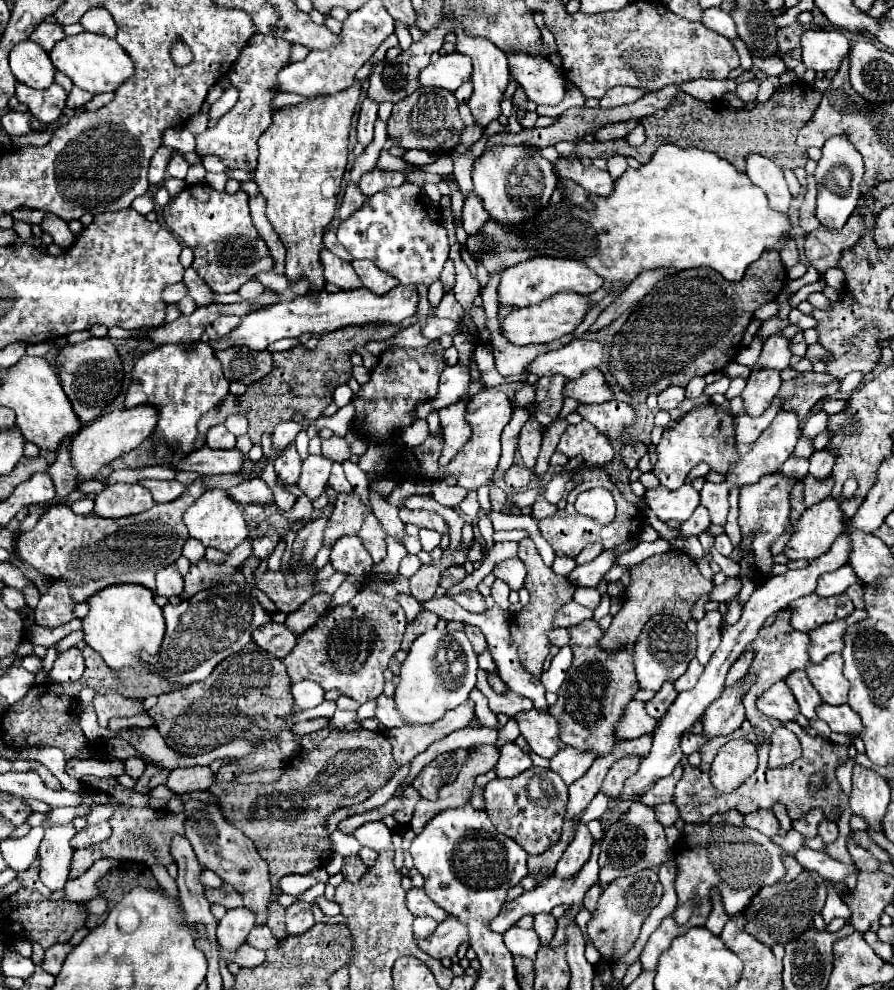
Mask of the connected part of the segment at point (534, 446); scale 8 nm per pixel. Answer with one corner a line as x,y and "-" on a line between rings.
529,418
525,422
525,426
521,428
521,436
519,436
519,452
523,458
523,464
533,468
537,454
541,448
541,432
539,432
539,424
535,418

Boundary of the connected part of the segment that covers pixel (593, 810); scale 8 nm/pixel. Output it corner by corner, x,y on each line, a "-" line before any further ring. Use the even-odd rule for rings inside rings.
599,791
597,796
581,813
581,822
587,824
591,820
599,819
606,811
609,798

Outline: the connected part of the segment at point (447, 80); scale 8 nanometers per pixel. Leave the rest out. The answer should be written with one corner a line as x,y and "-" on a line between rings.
461,52
441,54
437,62
431,62
419,76
419,82
423,86
437,86
455,92
463,82
471,78
473,66
471,58

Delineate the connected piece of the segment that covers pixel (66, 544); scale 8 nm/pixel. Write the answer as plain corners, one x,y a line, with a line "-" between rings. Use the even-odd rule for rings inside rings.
197,478
187,486
181,498
169,504
155,504
139,516
121,518
121,524
119,520
101,518
95,512
77,516
67,504
53,506
33,530
17,536
15,548
17,554
45,578
69,582
69,594
73,594
73,602
77,604
113,584
133,582
153,590
155,572
175,564
181,556
181,548
189,538
181,516
203,492
203,478

